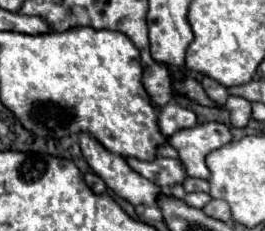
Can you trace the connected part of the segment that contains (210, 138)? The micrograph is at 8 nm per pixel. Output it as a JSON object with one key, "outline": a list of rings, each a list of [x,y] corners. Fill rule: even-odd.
{"outline":[[[199,123],[167,137],[167,143],[179,153],[179,161],[187,175],[199,179],[209,179],[211,175],[205,165],[205,155],[227,145],[229,141],[231,131],[223,123]]]}

